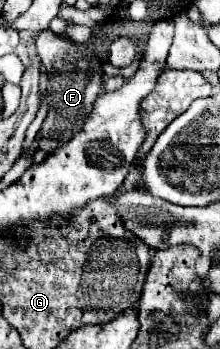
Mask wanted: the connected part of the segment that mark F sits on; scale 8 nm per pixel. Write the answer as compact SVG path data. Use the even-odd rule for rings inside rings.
M44 30L36 38L36 48L48 76L48 116L42 124L44 138L40 142L40 148L50 154L56 146L60 146L60 142L66 142L72 132L76 134L78 126L84 124L84 118L92 112L94 100L98 98L98 94L102 94L102 74L98 58L86 44L74 44L66 38L56 36L52 30Z

